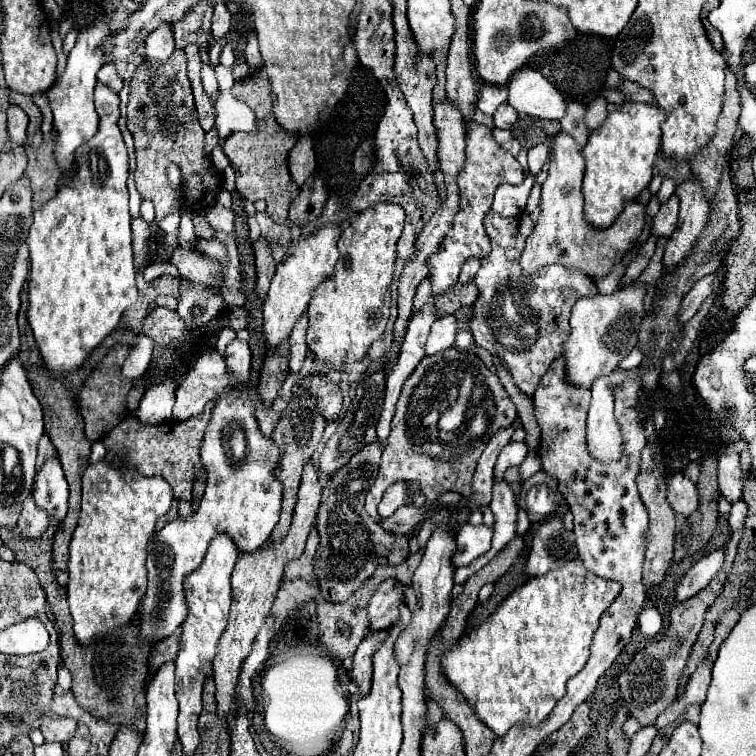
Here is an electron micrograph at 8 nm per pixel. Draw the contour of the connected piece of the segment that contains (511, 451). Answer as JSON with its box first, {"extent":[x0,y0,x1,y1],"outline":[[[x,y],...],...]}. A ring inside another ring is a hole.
{"extent":[494,441,528,477],"outline":[[[510,441],[510,443],[500,451],[500,455],[498,455],[498,461],[496,461],[496,473],[494,473],[494,475],[496,475],[496,477],[502,477],[504,471],[506,471],[508,467],[520,465],[520,463],[524,461],[526,453],[528,453],[526,443],[514,443],[514,441]]]}

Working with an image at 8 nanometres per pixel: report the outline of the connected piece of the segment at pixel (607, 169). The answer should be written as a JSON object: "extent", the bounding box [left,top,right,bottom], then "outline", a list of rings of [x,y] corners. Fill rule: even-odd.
{"extent":[584,103,664,229],"outline":[[[622,103],[620,109],[608,115],[604,125],[594,129],[584,147],[584,217],[596,229],[610,227],[622,213],[624,203],[634,201],[652,181],[654,161],[660,151],[660,123],[664,113],[646,103]]]}

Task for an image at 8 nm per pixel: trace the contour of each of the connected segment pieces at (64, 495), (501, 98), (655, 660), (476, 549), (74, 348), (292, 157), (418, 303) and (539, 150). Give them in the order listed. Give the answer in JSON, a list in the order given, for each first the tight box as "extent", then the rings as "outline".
[{"extent":[34,455,68,521],"outline":[[[56,455],[48,457],[46,463],[38,469],[34,483],[34,501],[38,509],[44,509],[50,517],[62,521],[68,509],[68,483],[60,459]]]},{"extent":[478,83,508,115],"outline":[[[486,83],[480,91],[480,97],[478,97],[478,109],[486,115],[492,115],[508,97],[508,89],[506,85],[490,85]]]},{"extent":[618,533,740,727],"outline":[[[740,533],[732,535],[728,547],[726,547],[726,561],[718,573],[718,577],[714,577],[714,581],[710,581],[710,585],[706,589],[702,589],[698,595],[682,601],[678,607],[674,607],[670,611],[670,625],[668,631],[652,645],[648,645],[646,649],[638,651],[634,655],[634,659],[628,663],[626,671],[618,677],[618,685],[620,685],[620,695],[622,695],[622,703],[628,709],[628,713],[638,719],[638,723],[642,727],[654,725],[656,717],[676,699],[676,691],[678,691],[678,679],[682,675],[682,669],[686,665],[686,659],[690,655],[690,649],[698,637],[698,631],[704,623],[704,613],[706,609],[716,601],[716,597],[722,591],[722,585],[732,569],[732,561],[736,557],[736,547],[740,541]]]},{"extent":[452,523,492,567],"outline":[[[464,523],[456,535],[458,541],[458,549],[452,557],[454,567],[462,567],[462,565],[470,565],[476,557],[480,557],[482,553],[486,553],[492,545],[492,529],[486,525],[474,527],[470,523]]]},{"extent":[26,81,138,377],"outline":[[[98,81],[94,87],[94,105],[100,117],[96,137],[82,145],[82,149],[78,149],[74,177],[66,179],[64,187],[60,187],[50,203],[34,211],[34,223],[26,239],[30,249],[26,317],[42,355],[42,363],[46,369],[52,371],[54,377],[62,377],[70,371],[80,369],[88,355],[104,341],[104,337],[118,327],[122,313],[138,299],[126,187],[128,153],[122,133],[118,129],[120,99],[108,85]]]},{"extent":[288,137,316,187],"outline":[[[308,137],[300,139],[294,149],[288,153],[288,169],[292,175],[292,181],[302,187],[304,181],[314,173],[316,169],[316,157],[312,151],[312,141]]]},{"extent":[414,279,432,311],"outline":[[[426,279],[426,281],[422,281],[420,285],[418,285],[418,289],[416,289],[416,297],[414,297],[414,311],[420,311],[422,307],[424,307],[424,303],[432,297],[432,289],[430,289],[432,285],[430,285],[430,279]]]},{"extent":[528,143,548,175],"outline":[[[544,143],[532,147],[528,151],[528,167],[530,167],[528,171],[530,171],[530,175],[540,173],[542,167],[544,167],[544,163],[546,163],[546,159],[548,159],[548,147]]]}]

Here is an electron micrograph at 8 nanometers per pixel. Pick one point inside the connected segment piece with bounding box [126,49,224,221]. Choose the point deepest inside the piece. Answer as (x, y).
(161, 117)

